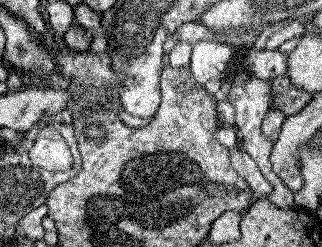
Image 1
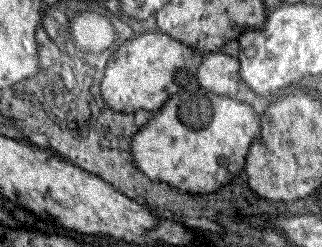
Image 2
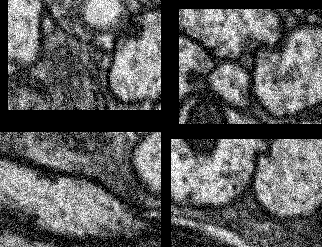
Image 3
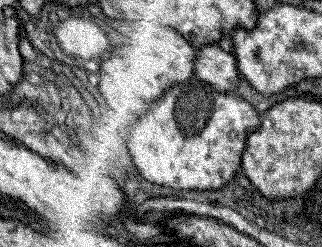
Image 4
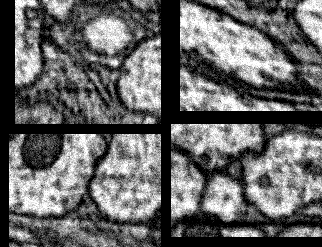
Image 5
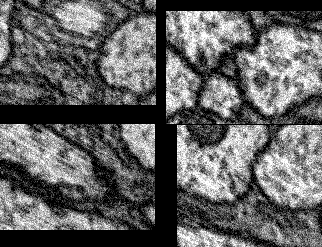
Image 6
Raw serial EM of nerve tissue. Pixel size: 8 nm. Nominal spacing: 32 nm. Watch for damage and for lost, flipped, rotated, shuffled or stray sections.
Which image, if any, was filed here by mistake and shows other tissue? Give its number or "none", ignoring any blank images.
1

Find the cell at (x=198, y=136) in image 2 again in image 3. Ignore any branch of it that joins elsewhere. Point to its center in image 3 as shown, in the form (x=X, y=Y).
(x=206, y=164)

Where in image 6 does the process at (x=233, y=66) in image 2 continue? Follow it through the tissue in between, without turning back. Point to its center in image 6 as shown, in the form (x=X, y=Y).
(x=222, y=98)

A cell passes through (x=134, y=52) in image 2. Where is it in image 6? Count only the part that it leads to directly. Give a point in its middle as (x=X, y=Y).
(x=143, y=51)

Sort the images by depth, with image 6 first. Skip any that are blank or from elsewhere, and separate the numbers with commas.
6, 5, 4, 3, 2

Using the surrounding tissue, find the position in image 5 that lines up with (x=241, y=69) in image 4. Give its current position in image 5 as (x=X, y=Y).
(x=249, y=196)

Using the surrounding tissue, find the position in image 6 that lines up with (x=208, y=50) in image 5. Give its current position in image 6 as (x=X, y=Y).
(x=28, y=164)

